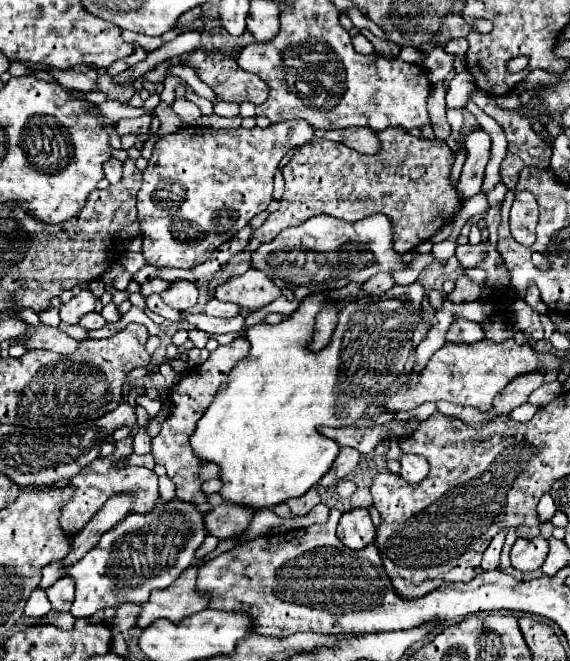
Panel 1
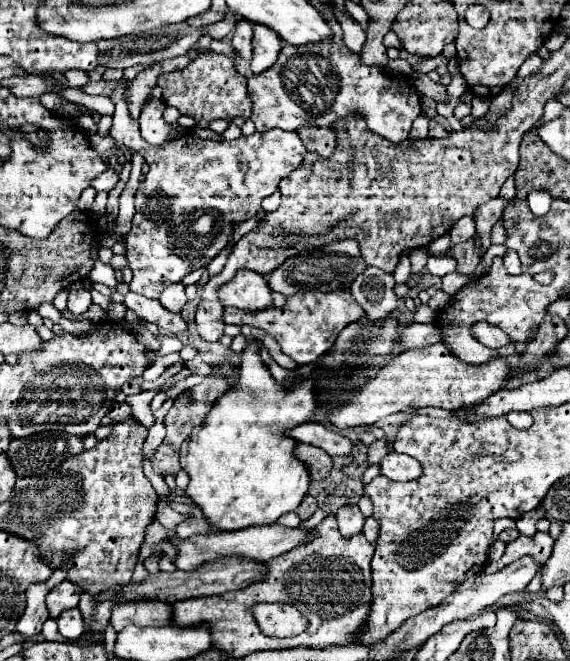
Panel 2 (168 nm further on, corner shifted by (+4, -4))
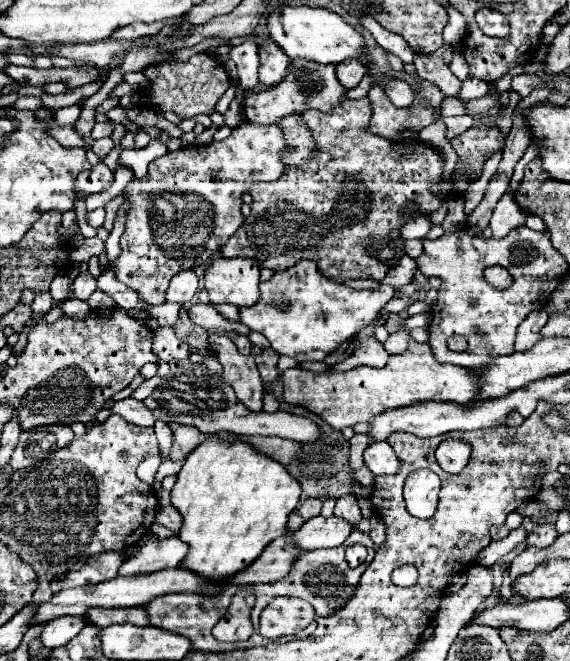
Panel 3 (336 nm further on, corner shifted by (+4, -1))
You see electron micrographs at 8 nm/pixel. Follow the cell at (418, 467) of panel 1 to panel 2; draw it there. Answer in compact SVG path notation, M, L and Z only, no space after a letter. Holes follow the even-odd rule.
M389 453L381 461L381 473L393 481L413 481L421 477L421 463L409 455L401 453Z

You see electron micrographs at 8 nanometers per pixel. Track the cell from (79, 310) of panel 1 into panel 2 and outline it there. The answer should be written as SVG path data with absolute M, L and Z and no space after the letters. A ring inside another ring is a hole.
M79 289L79 291L71 291L69 293L69 303L67 303L67 311L73 313L75 317L79 317L81 313L85 313L91 305L91 293L87 289Z

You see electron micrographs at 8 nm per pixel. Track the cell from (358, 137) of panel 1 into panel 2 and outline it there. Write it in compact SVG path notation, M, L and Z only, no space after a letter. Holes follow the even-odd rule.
M305 125L299 129L299 137L303 139L305 147L309 151L319 153L321 157L329 157L337 149L337 133L331 131L329 127L313 127Z

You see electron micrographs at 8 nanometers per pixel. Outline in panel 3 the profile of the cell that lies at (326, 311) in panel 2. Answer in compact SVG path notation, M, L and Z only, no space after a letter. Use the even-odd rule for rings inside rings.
M299 260L295 266L275 272L271 280L259 284L261 298L249 308L239 308L241 322L261 332L277 354L291 356L297 362L325 360L343 342L353 340L367 328L393 298L393 288L381 284L379 288L347 288L325 278L313 260Z

